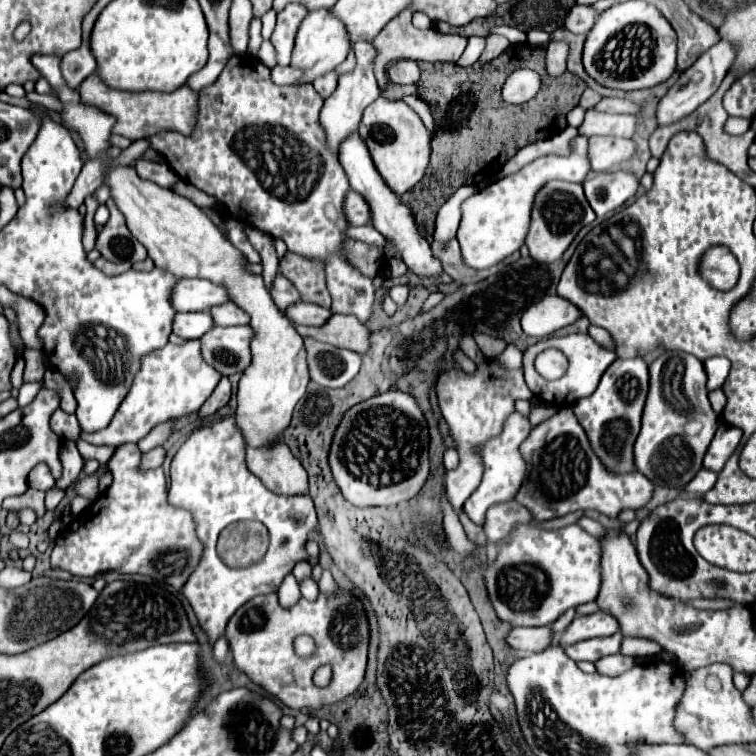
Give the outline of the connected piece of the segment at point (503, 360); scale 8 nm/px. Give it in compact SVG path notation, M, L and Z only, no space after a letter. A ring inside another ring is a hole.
M507 345L507 349L493 359L487 359L489 363L497 363L503 369L523 369L523 353L515 345Z

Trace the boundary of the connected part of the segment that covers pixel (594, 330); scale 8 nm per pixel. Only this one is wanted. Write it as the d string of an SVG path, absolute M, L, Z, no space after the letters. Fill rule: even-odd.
M589 325L589 335L591 335L599 345L603 345L603 347L607 347L607 349L615 349L615 343L611 341L609 333L603 331L601 327L597 327L597 325Z

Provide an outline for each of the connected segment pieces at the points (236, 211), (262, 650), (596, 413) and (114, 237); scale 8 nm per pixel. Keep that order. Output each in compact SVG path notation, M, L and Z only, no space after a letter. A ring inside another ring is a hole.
M245 53L243 57L231 57L219 79L199 91L199 121L191 137L161 131L149 141L183 181L217 197L243 225L257 227L275 239L283 239L291 253L323 261L333 313L351 313L365 323L373 315L375 285L371 277L351 267L349 259L343 255L345 241L349 241L349 221L343 213L349 181L337 161L337 153L327 145L327 133L319 123L321 107L323 97L313 85L279 87L271 81L271 71L259 59Z
M337 587L335 595L319 593L315 601L301 597L293 609L283 609L277 593L259 595L247 601L243 609L237 609L227 623L225 635L237 667L271 695L277 695L289 709L307 707L317 711L333 705L355 693L365 677L371 639L369 619L361 599L341 587ZM299 635L313 637L315 653L311 657L299 657L295 653L295 639ZM321 665L331 665L333 669L333 679L325 689L313 685L313 673Z
M615 359L611 367L607 367L607 373L603 373L595 393L579 399L573 405L573 413L585 429L593 451L599 455L603 465L615 473L627 473L635 469L633 443L641 429L641 413L647 397L647 387L649 373L643 359Z
M107 201L107 207L111 211L111 217L99 231L95 249L101 253L101 257L113 263L143 261L147 257L147 249L129 233L123 215L117 211L113 201Z

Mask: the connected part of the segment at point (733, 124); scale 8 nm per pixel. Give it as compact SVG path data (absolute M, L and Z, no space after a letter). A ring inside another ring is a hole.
M729 117L725 123L725 131L729 135L743 135L750 127L751 121L740 117Z

